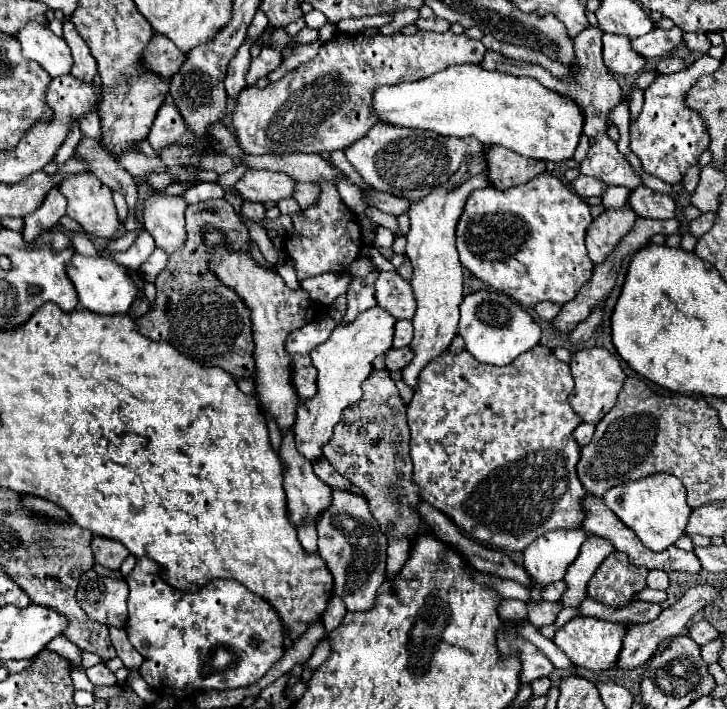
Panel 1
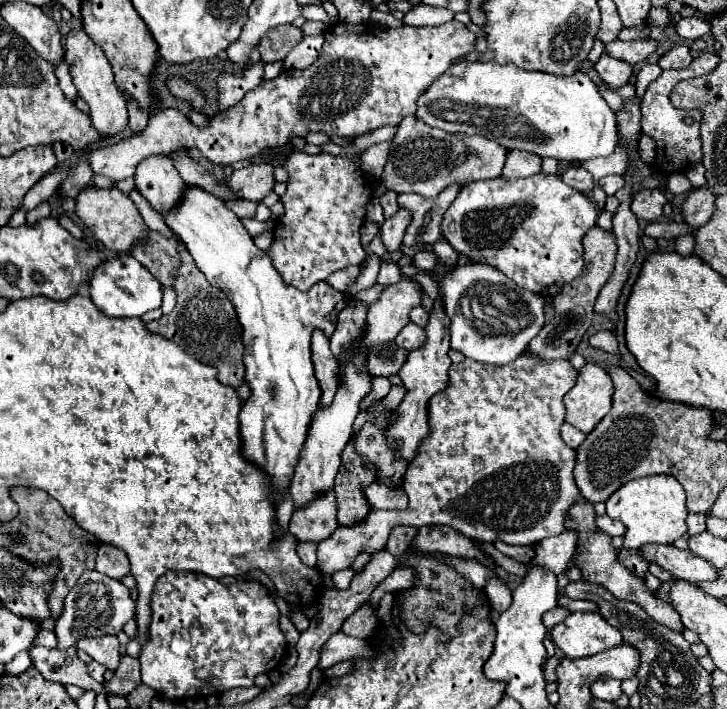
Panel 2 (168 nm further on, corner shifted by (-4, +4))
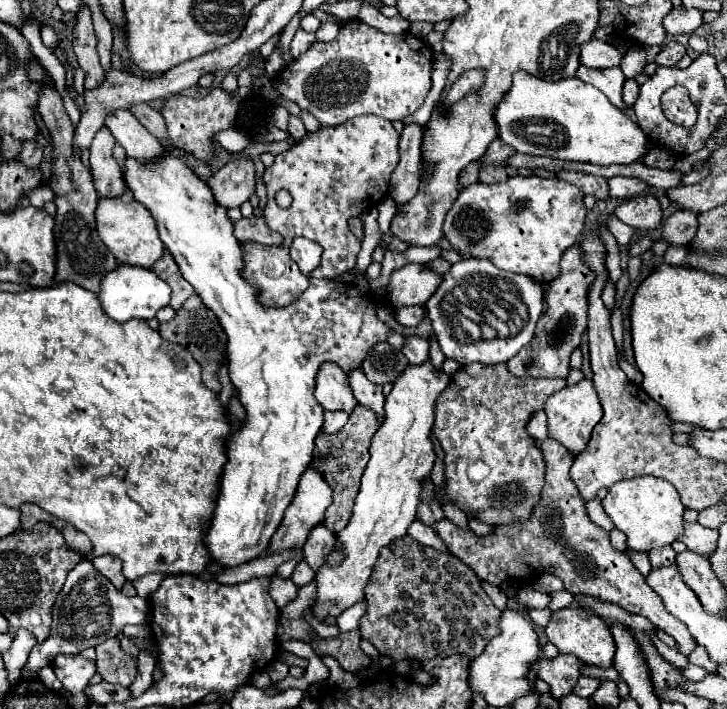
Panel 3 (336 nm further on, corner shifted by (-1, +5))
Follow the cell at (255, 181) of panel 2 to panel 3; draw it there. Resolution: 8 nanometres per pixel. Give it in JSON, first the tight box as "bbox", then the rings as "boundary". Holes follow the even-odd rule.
{"bbox":[207,159,255,209],"boundary":[[[237,159],[225,163],[207,179],[217,205],[231,209],[239,207],[255,191],[255,166],[251,159]]]}

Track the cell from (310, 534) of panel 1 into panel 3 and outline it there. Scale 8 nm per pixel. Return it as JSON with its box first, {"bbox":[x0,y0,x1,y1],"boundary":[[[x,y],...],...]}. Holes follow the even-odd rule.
{"bbox":[291,561,315,587],"boundary":[[[301,561],[301,563],[297,565],[297,569],[293,571],[291,579],[293,579],[293,583],[295,583],[295,585],[305,587],[305,585],[309,585],[309,583],[315,579],[315,571],[313,571],[305,561]]]}

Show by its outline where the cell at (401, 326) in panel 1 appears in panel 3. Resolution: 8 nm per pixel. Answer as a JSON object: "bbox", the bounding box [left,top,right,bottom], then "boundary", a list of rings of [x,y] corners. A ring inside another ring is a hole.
{"bbox":[403,337,429,365],"boundary":[[[407,337],[403,355],[409,359],[411,365],[421,365],[429,359],[429,343],[421,337]]]}

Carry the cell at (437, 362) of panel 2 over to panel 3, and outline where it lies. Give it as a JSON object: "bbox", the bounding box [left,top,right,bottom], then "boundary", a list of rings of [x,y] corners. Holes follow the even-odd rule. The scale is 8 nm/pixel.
{"bbox":[311,361,451,623],"boundary":[[[431,361],[425,365],[409,365],[385,399],[385,421],[373,435],[371,459],[361,479],[361,491],[355,499],[353,515],[349,525],[339,531],[335,539],[335,549],[343,553],[343,561],[339,565],[321,565],[315,575],[317,593],[311,611],[317,621],[323,623],[327,617],[339,617],[347,607],[363,599],[363,587],[369,581],[379,549],[393,539],[403,537],[413,523],[421,483],[429,477],[435,461],[433,445],[429,441],[429,431],[435,419],[433,405],[449,381],[451,379],[443,371],[437,371]]]}

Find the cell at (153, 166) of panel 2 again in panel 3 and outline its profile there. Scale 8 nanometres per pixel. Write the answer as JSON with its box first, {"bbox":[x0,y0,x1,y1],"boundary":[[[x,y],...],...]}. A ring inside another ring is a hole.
{"bbox":[105,109,165,161],"boundary":[[[115,109],[109,113],[109,117],[105,117],[105,127],[111,131],[115,141],[123,145],[127,157],[151,161],[165,153],[159,141],[127,109]]]}

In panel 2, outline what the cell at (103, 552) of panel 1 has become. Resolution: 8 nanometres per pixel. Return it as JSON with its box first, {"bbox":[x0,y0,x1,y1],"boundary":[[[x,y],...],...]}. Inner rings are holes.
{"bbox":[96,544,130,580],"boundary":[[[100,544],[98,556],[96,556],[96,570],[110,578],[122,580],[130,572],[130,562],[128,562],[128,556],[116,546]]]}

